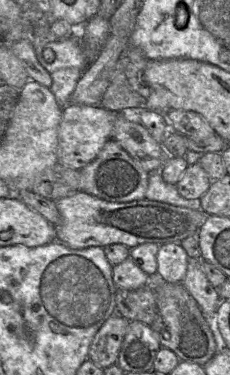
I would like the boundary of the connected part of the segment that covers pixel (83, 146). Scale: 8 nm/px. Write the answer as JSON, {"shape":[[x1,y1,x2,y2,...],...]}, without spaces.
{"shape":[[71,102,64,106,58,128,58,163,75,170,81,170,92,162,106,142,112,139,118,114,102,106,81,105]]}

